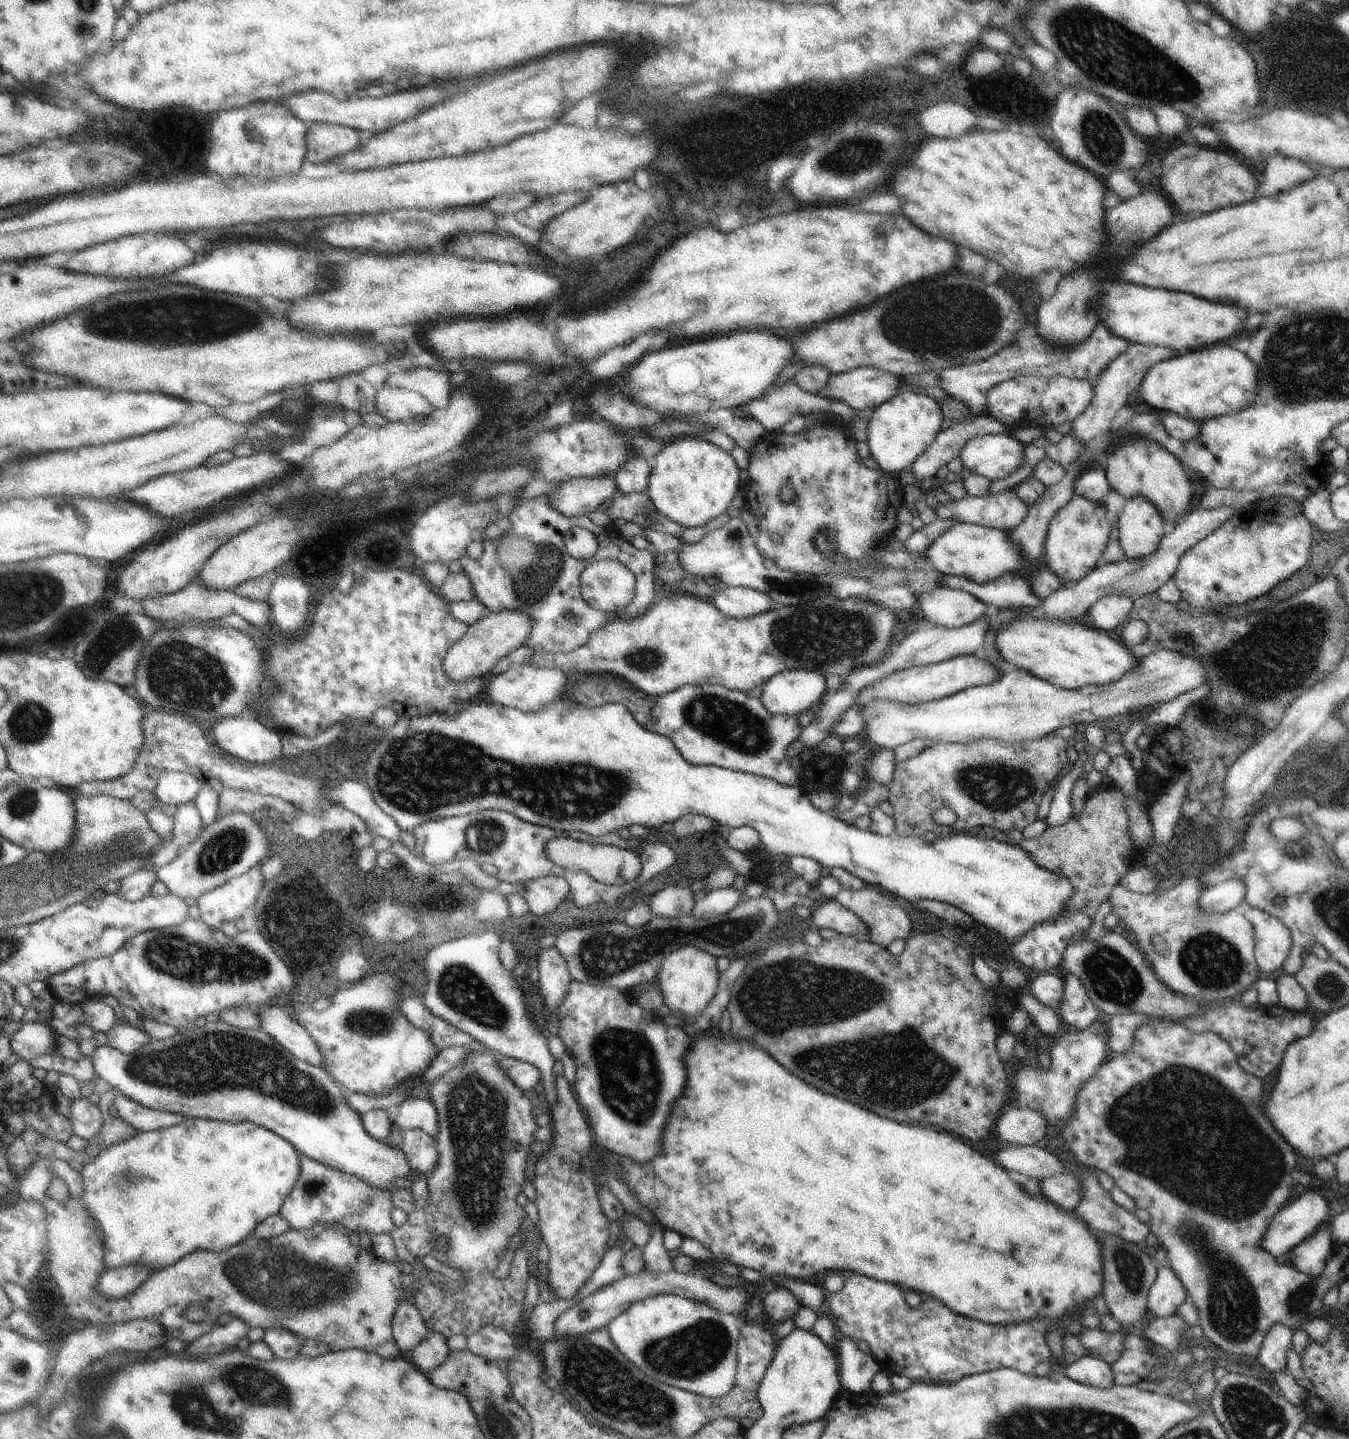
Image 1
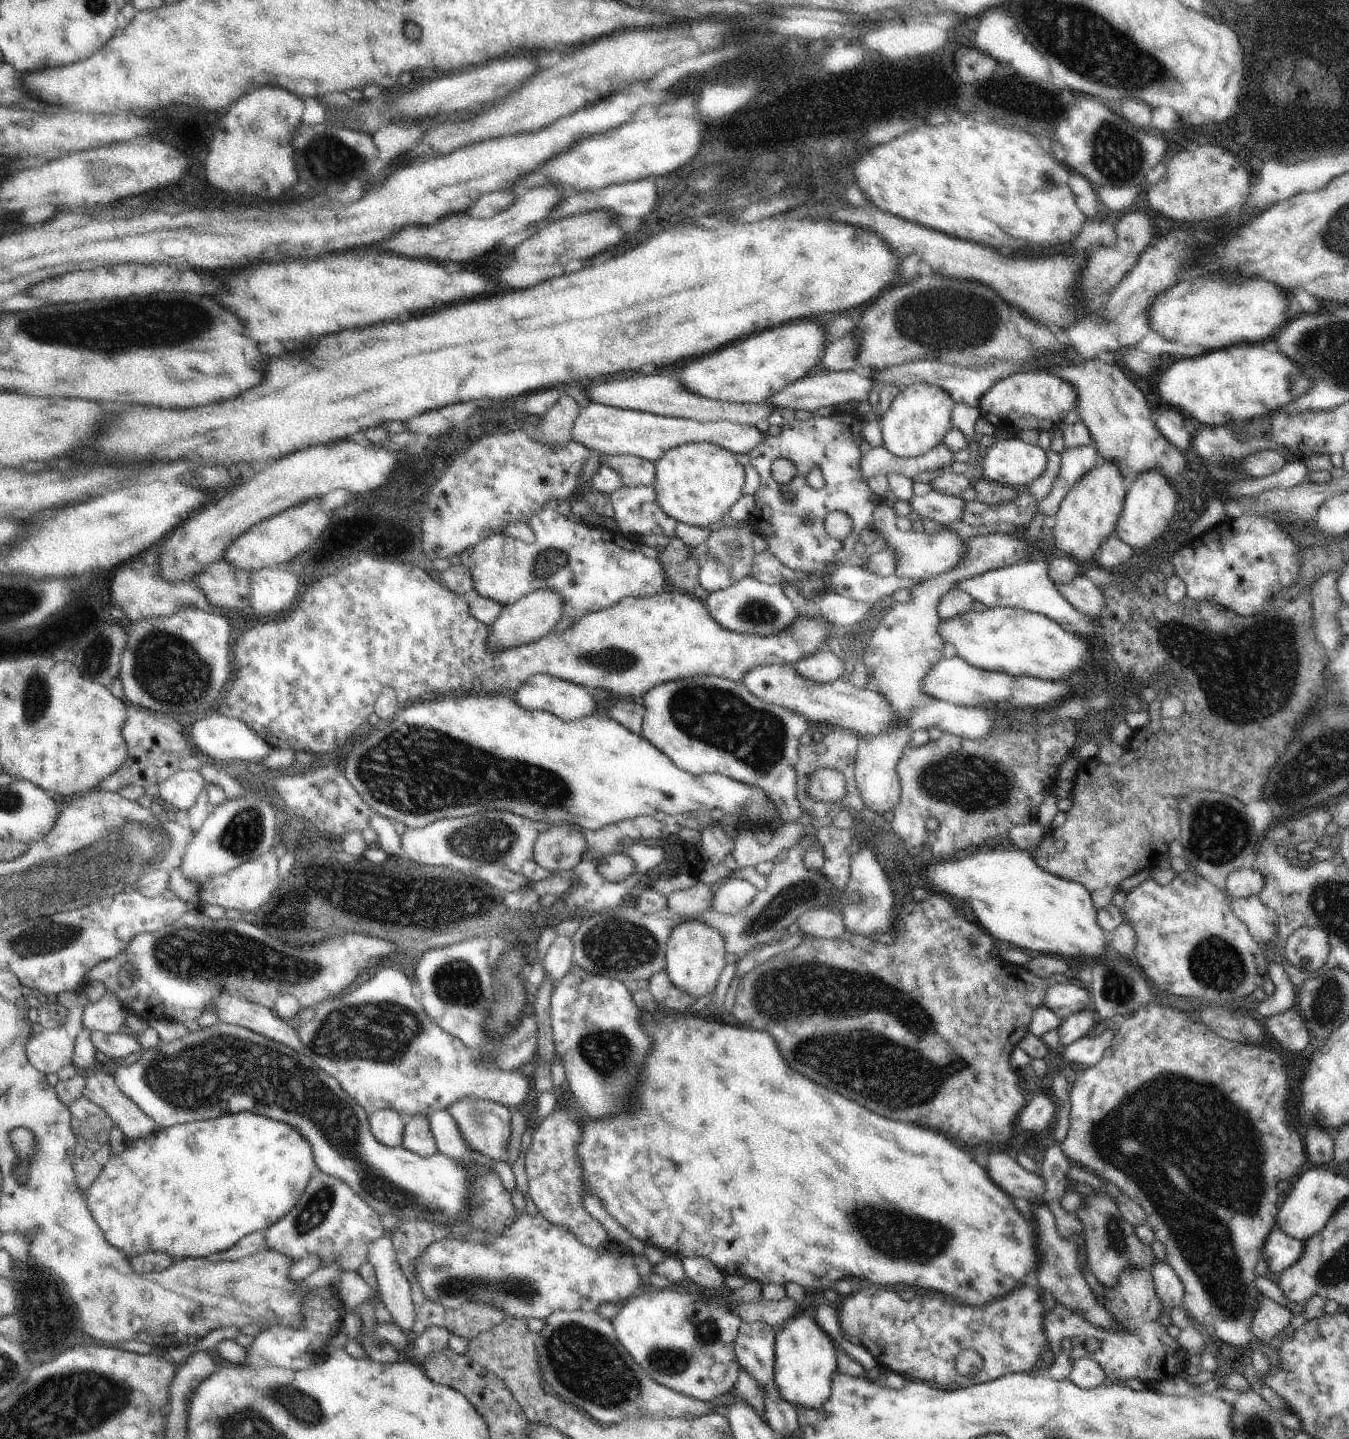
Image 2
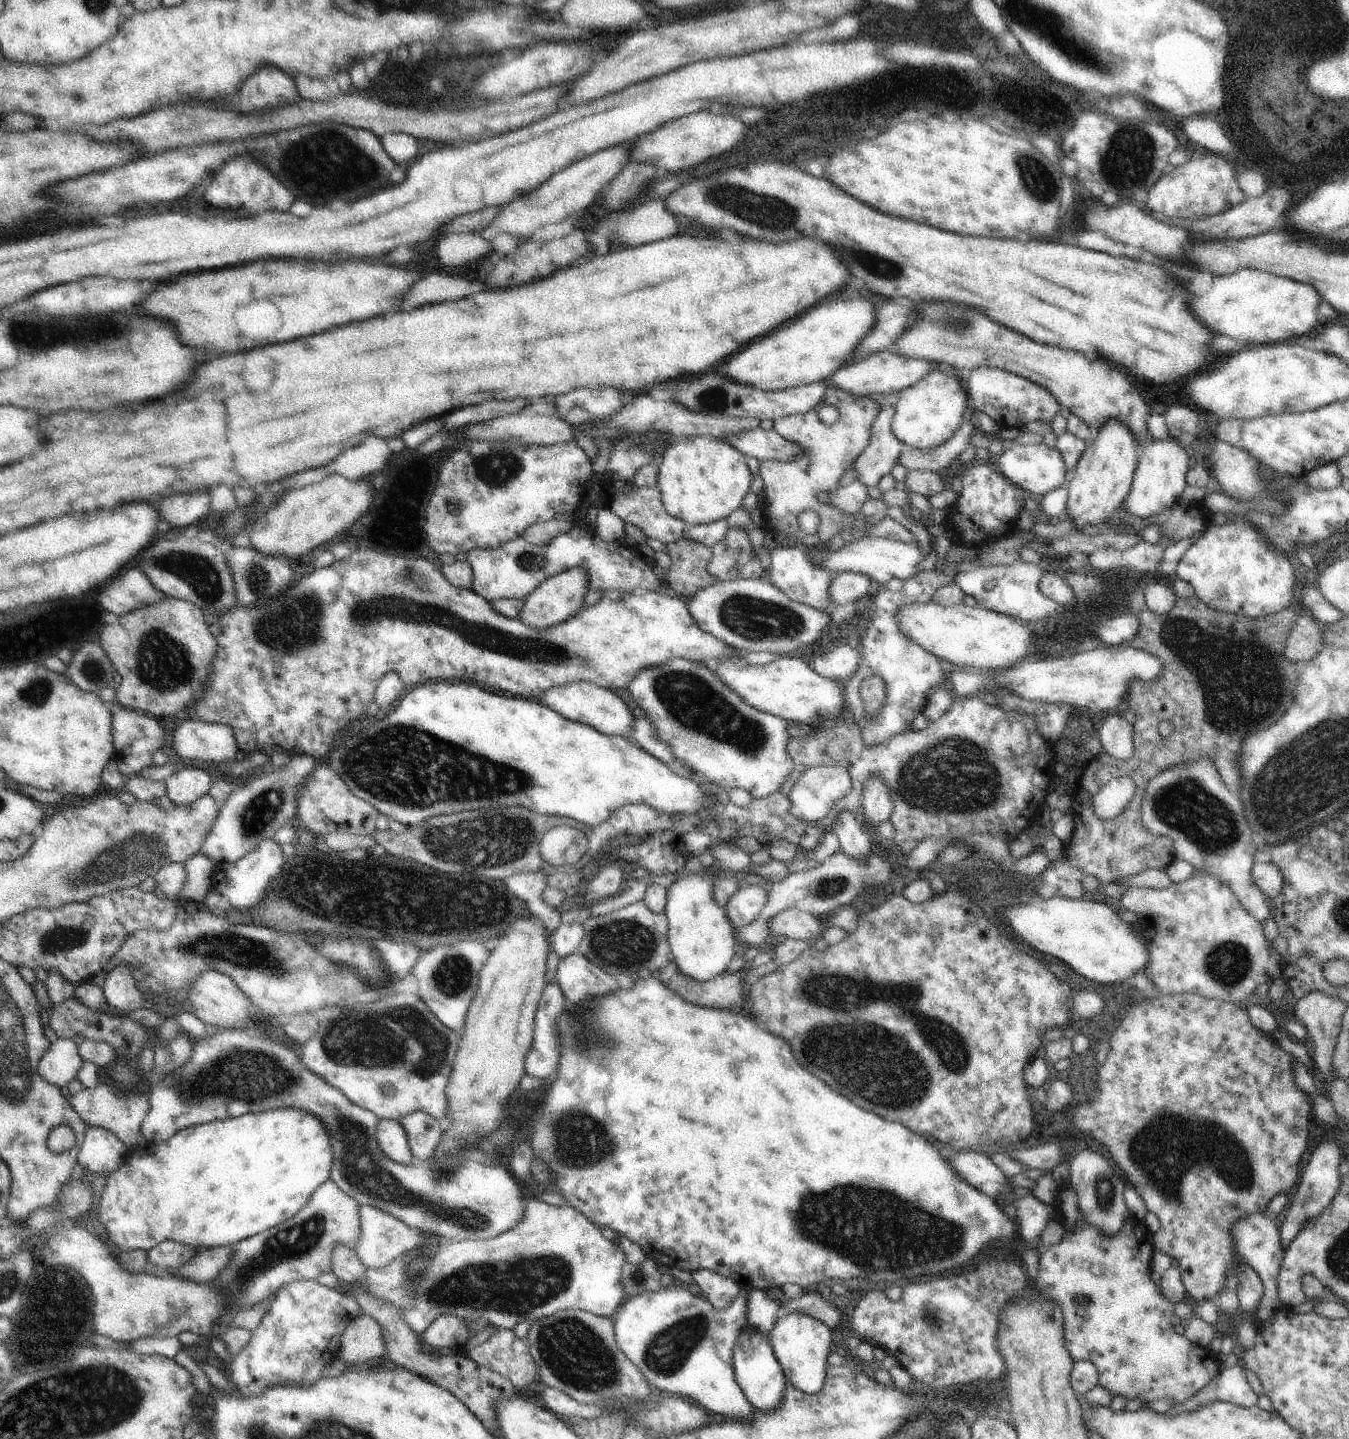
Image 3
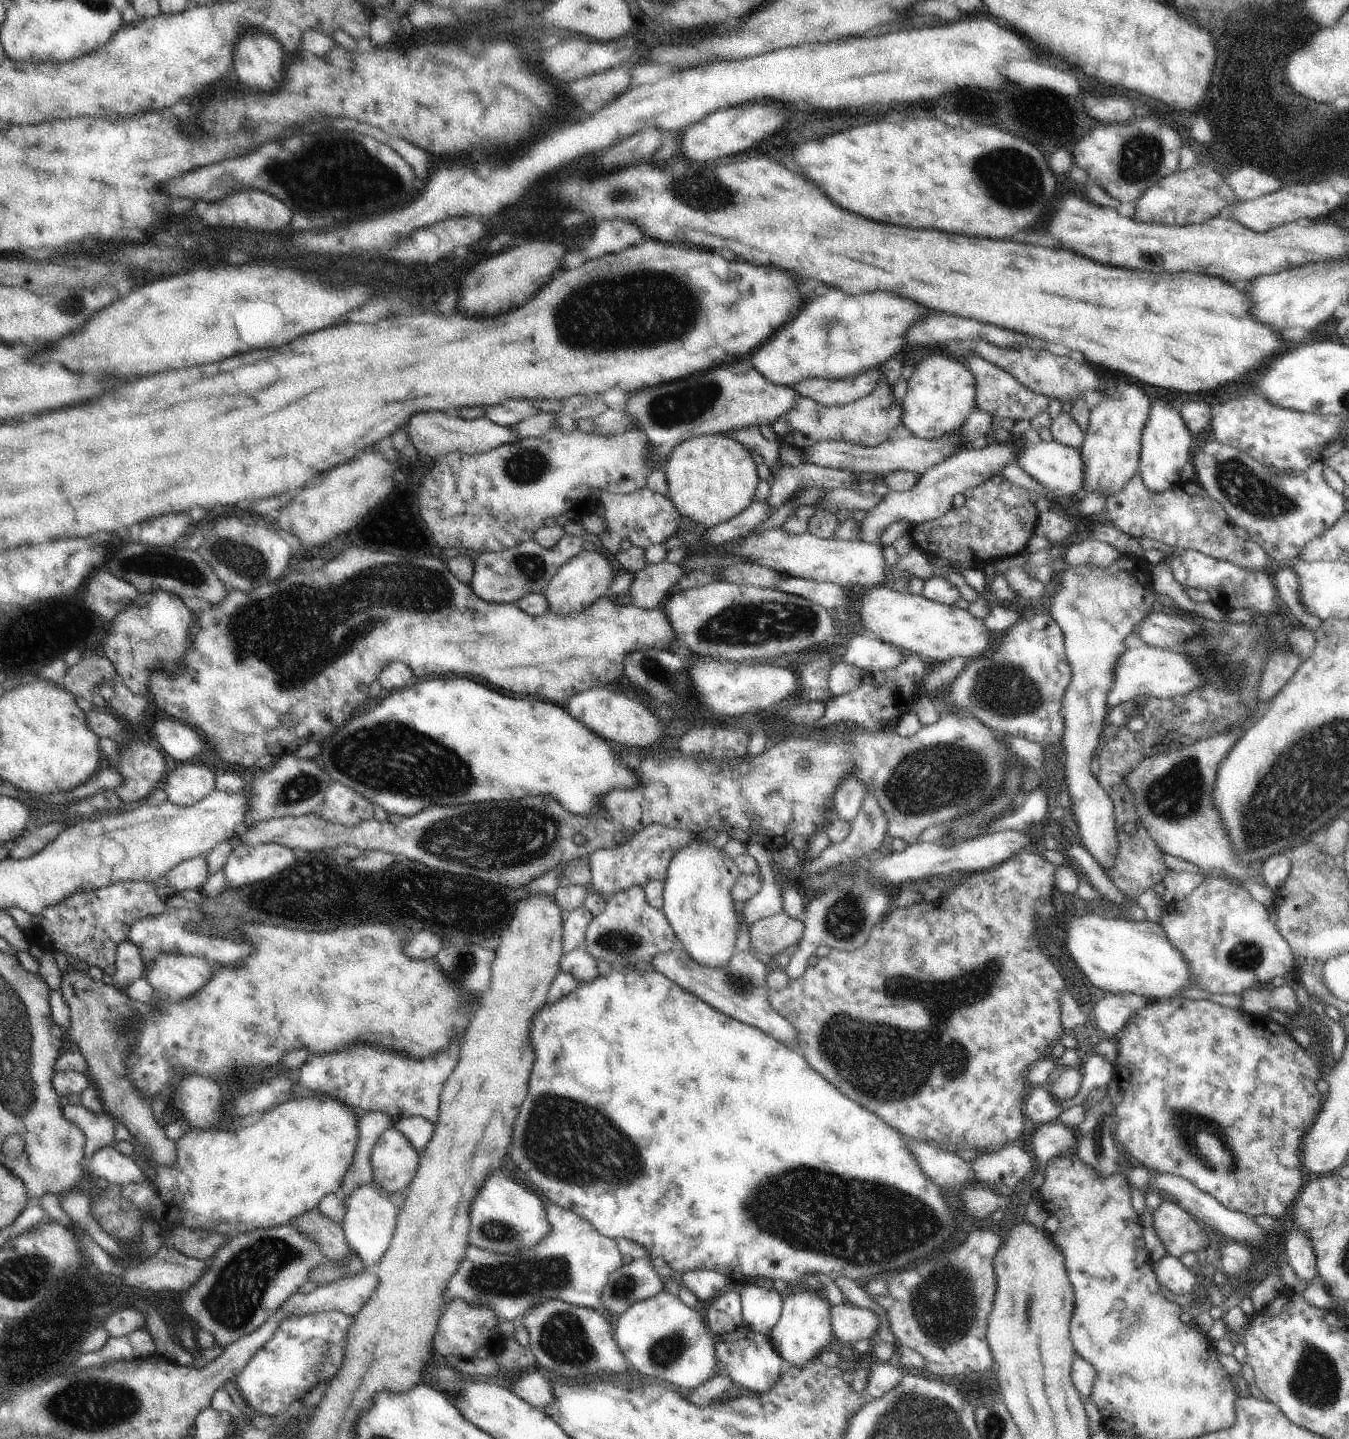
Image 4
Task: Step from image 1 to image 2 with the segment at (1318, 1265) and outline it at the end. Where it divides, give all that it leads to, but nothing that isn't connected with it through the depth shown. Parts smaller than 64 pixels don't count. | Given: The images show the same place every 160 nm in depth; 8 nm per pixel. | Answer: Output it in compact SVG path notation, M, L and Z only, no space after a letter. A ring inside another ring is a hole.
M1276 1222L1268 1233L1267 1241L1263 1242L1261 1258L1266 1258L1269 1272L1279 1276L1300 1258L1304 1247L1305 1242L1286 1234Z

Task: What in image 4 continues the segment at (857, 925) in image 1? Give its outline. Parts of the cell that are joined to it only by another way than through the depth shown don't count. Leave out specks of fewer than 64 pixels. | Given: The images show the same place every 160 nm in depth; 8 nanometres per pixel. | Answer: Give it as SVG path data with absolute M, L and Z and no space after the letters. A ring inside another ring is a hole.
M782 912L764 917L749 926L751 946L759 953L770 954L775 960L787 948L801 942L805 926L803 921L793 919Z

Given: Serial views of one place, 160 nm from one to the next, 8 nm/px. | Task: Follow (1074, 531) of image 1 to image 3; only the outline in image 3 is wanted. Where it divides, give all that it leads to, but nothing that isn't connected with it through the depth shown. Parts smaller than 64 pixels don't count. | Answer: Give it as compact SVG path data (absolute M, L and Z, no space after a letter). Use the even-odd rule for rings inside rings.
M1108 419L1095 432L1094 438L1089 441L1078 461L1073 480L1068 485L1066 513L1073 519L1074 531L1105 522L1124 504L1133 483L1140 451L1141 444L1138 444L1133 430L1118 419Z

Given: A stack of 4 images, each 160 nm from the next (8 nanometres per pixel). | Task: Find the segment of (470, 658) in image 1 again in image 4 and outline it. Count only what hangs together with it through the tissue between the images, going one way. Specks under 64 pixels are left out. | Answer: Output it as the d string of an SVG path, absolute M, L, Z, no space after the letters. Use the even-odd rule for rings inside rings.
M584 551L569 560L550 581L544 594L549 602L549 612L557 615L579 613L592 606L600 597L610 593L609 588L616 578L615 570L602 551Z

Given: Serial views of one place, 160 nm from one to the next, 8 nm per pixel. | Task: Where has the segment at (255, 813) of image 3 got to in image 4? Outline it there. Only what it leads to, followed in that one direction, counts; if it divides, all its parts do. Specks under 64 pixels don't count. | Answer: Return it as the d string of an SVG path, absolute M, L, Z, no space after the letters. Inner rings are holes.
M296 755L280 757L273 768L268 769L262 778L255 778L248 788L251 794L249 813L240 829L271 818L299 817L312 813L314 809L322 806L331 782L322 764L314 762L314 759L301 759Z

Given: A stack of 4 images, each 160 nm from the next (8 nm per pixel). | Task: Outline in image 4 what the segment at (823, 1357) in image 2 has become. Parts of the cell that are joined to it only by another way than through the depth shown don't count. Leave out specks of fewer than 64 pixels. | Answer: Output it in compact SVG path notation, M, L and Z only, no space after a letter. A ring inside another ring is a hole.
M800 1290L800 1292L787 1292L783 1299L780 1318L769 1334L775 1351L789 1364L799 1369L805 1367L814 1357L820 1356L822 1348L830 1342L833 1334L831 1321L832 1305L822 1294L822 1291Z

